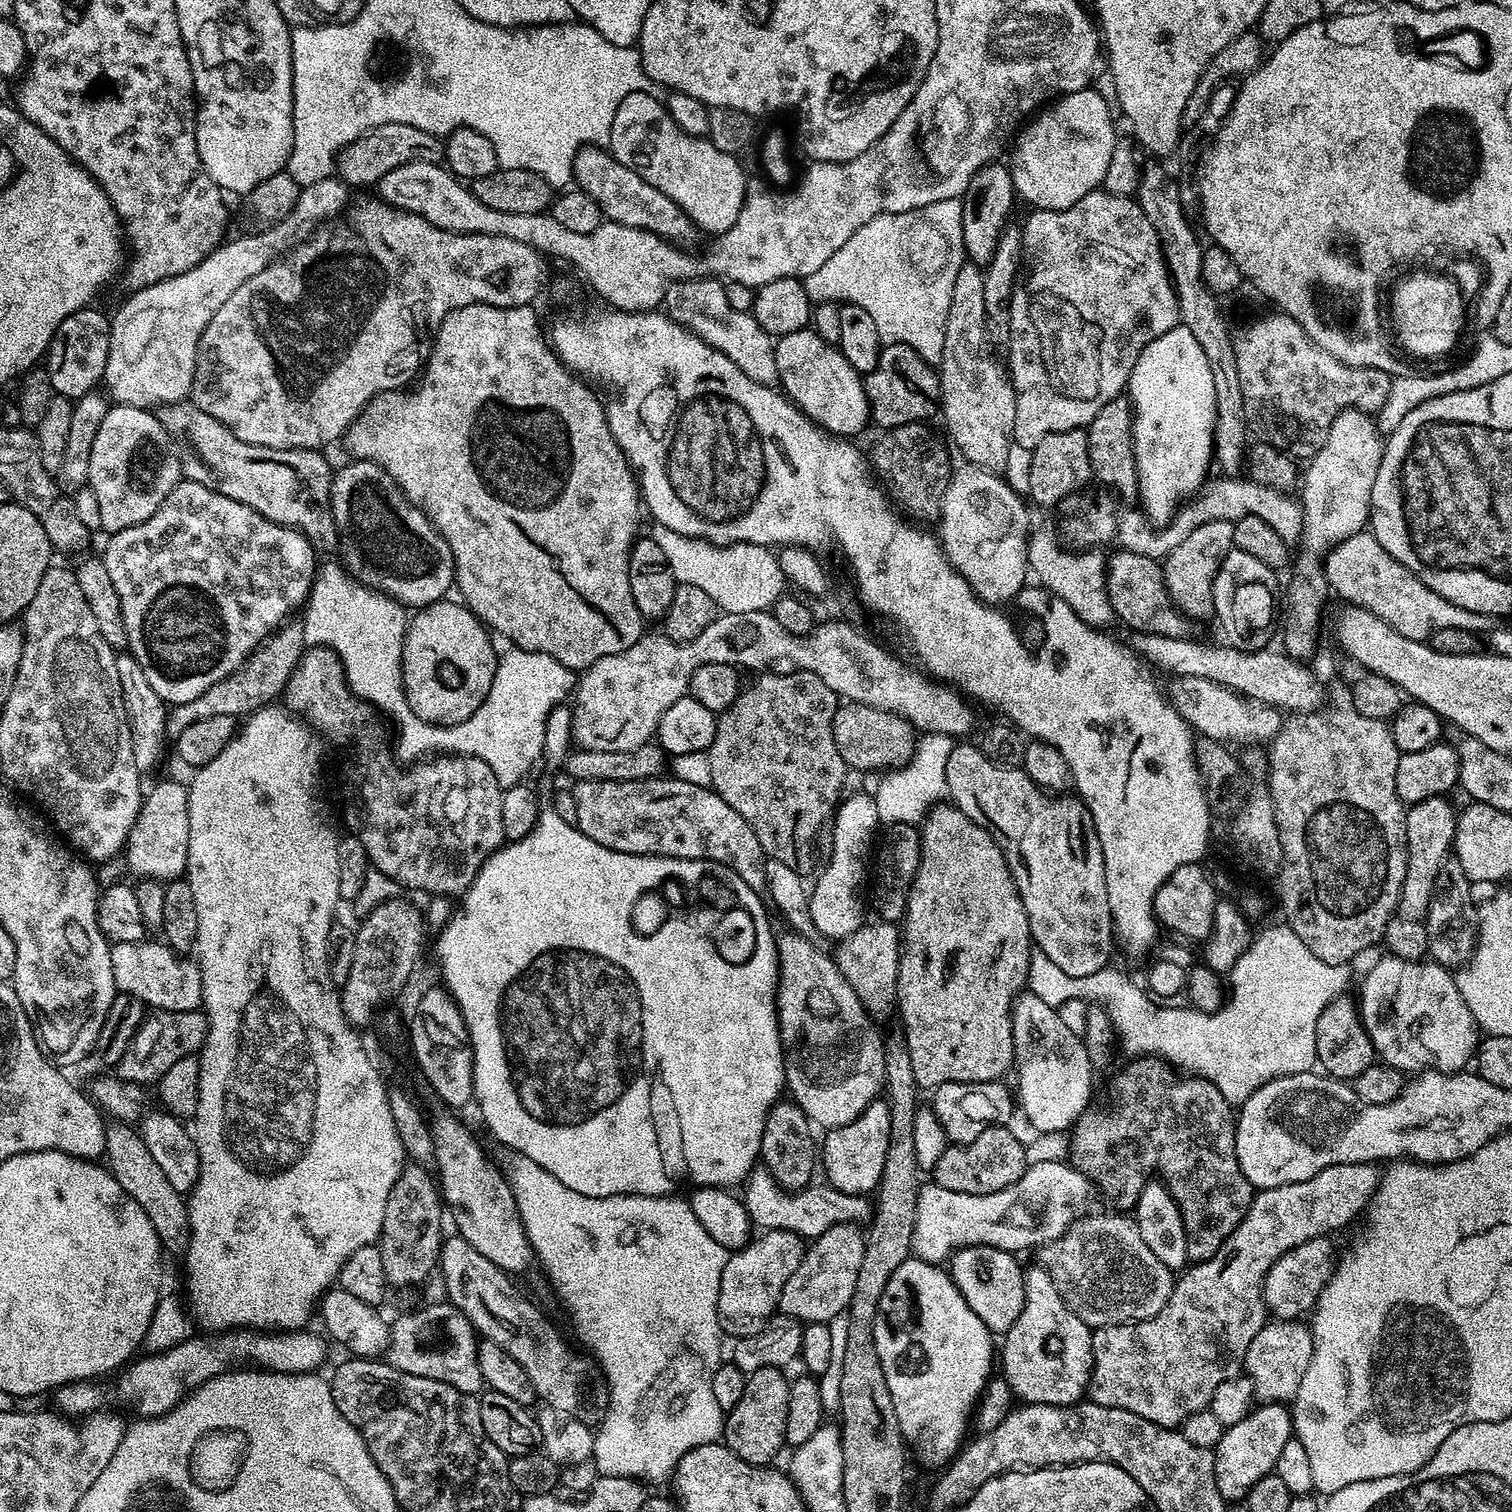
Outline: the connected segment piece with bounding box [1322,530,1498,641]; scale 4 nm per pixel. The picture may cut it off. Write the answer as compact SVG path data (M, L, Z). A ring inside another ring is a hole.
M1371 531L1359 532L1335 544L1322 563L1328 587L1335 595L1337 592L1349 605L1364 608L1382 618L1382 622L1411 640L1427 641L1432 633L1450 627L1475 634L1488 634L1497 627L1497 617L1462 610L1462 606L1454 606L1454 602L1442 598L1442 594L1434 594L1434 590L1430 590L1430 586L1423 584L1410 569L1402 566L1402 562L1390 558Z

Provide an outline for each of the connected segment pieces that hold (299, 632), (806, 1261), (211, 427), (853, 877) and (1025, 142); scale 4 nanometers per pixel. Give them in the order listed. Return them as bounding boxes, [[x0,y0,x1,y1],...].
[[166,620,306,740],[779,1224,865,1326],[158,402,338,549],[808,792,880,942],[1010,88,1118,210]]

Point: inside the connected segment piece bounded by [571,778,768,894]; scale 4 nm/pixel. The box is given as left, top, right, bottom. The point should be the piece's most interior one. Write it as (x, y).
(655, 817)

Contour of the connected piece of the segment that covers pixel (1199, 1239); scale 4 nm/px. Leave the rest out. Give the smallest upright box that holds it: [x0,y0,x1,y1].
[1070,1056,1254,1262]

